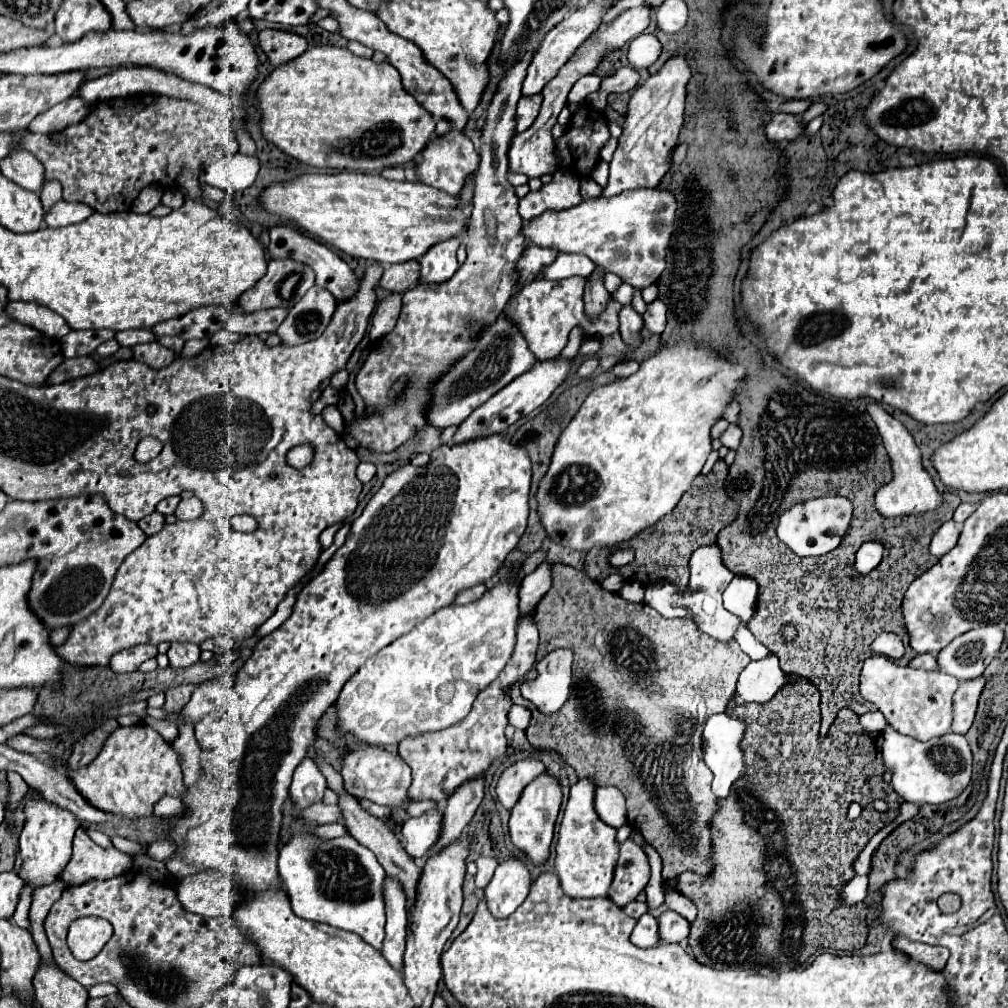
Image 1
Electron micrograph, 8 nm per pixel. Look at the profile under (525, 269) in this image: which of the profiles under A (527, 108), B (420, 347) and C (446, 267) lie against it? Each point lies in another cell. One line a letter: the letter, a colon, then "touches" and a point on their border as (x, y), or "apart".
A: apart
B: touches (515, 267)
C: apart

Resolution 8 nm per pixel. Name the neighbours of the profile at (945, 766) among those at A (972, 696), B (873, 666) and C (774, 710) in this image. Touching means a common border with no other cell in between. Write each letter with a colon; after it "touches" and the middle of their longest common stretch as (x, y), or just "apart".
A: touches (957, 733)
B: touches (913, 737)
C: touches (881, 752)

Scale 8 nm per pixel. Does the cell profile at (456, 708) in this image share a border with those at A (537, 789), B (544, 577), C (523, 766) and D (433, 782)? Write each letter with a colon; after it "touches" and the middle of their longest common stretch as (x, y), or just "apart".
A: apart
B: touches (518, 597)
C: apart
D: touches (475, 697)

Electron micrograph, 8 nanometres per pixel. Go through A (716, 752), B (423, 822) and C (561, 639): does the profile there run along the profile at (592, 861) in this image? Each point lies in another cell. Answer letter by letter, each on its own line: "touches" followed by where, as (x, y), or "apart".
A: apart
B: apart
C: touches (590, 777)

